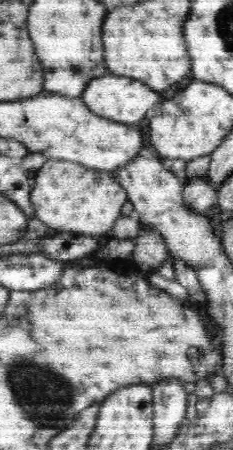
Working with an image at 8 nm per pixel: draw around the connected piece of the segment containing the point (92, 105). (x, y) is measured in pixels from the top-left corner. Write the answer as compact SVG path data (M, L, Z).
M108 73L92 80L81 99L96 116L102 116L105 119L121 124L137 126L140 121L153 114L152 107L158 105L162 98L158 96L156 91L146 87L140 81Z

